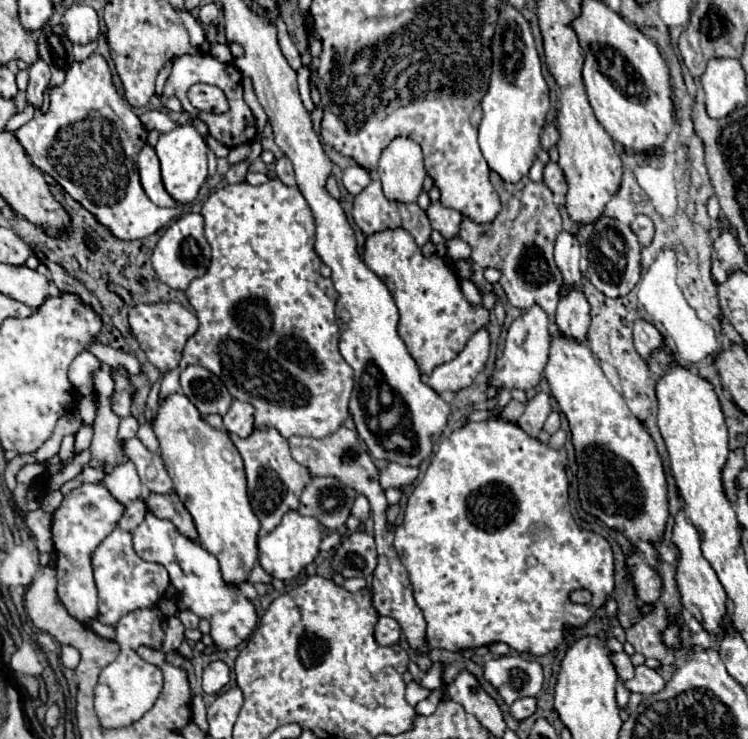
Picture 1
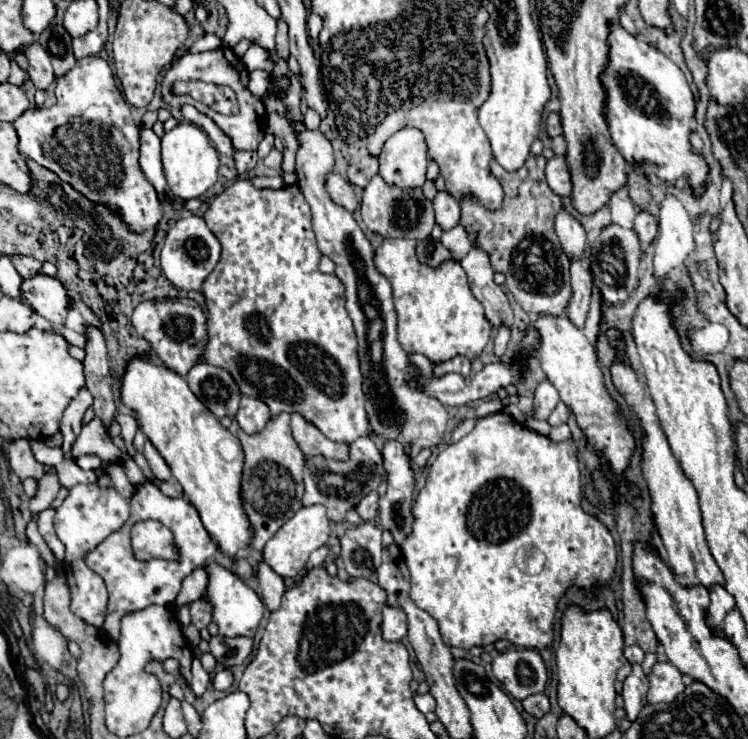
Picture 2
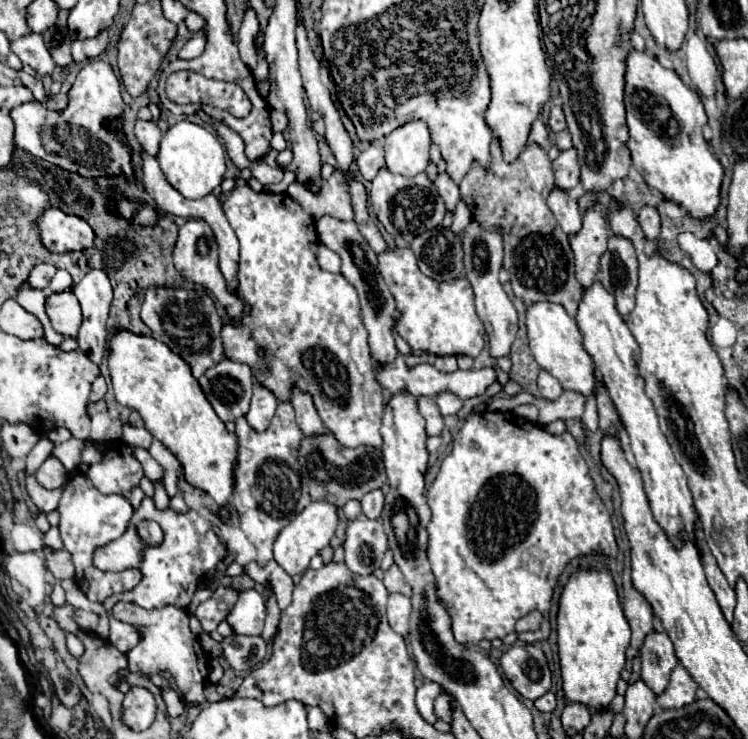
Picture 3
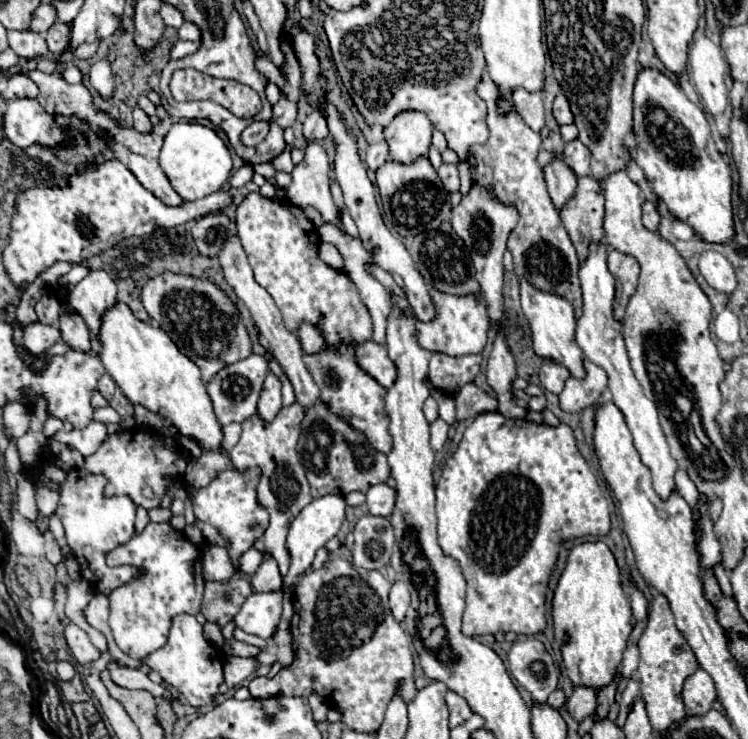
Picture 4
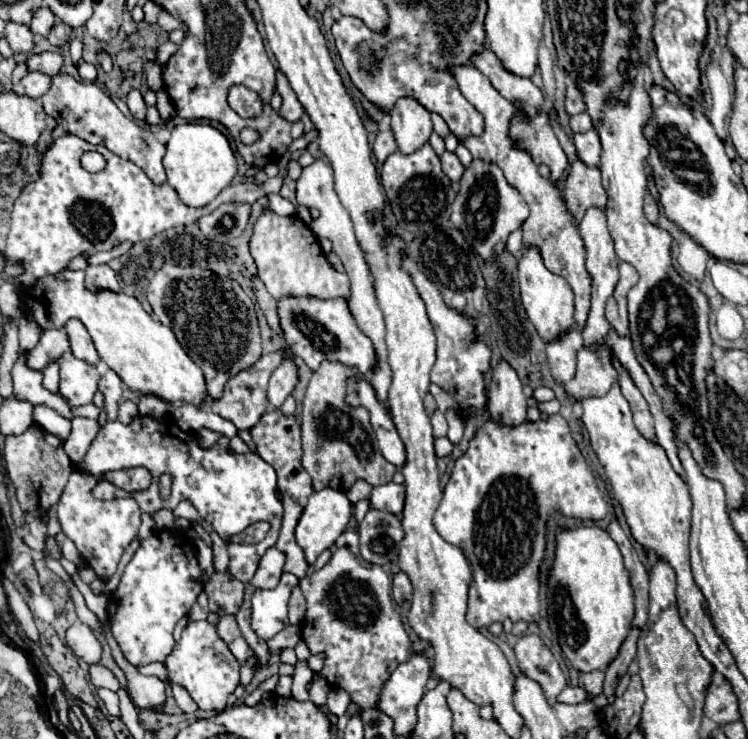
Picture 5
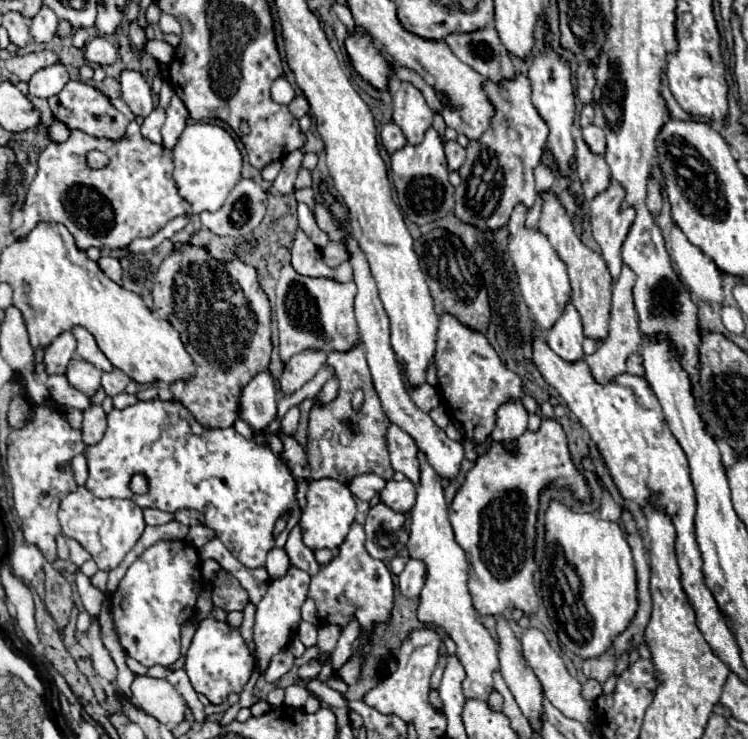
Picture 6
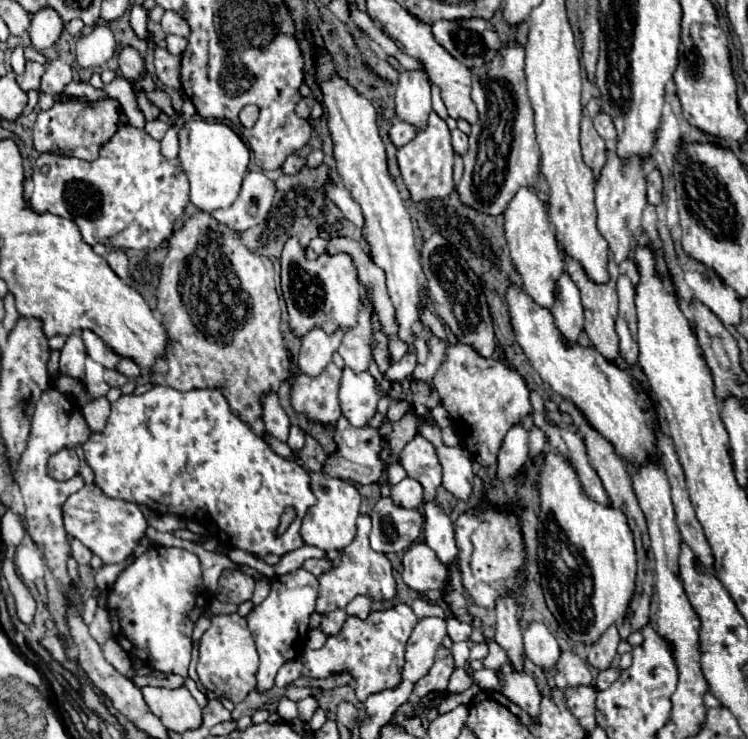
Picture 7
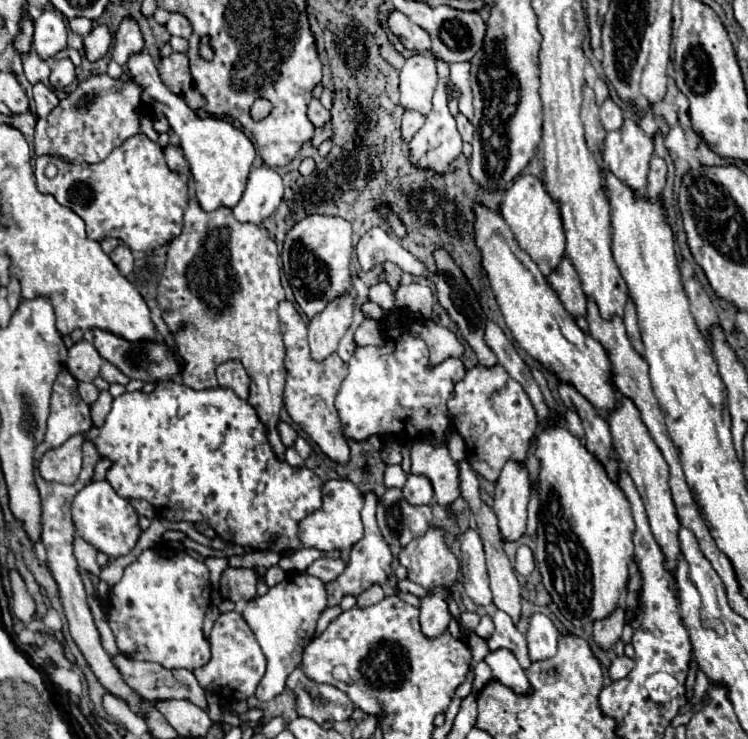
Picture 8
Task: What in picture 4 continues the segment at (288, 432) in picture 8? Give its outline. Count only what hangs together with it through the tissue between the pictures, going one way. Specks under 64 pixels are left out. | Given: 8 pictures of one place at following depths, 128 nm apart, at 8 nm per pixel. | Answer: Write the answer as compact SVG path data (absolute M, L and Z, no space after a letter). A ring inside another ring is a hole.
M302 324L298 332L300 332L300 342L306 352L318 352L324 348L324 340L322 340L320 332L316 328L312 328L310 324ZM364 342L360 348L356 348L358 364L378 380L380 386L390 388L396 382L396 364L388 358L388 352L384 346L376 342ZM252 354L252 358L238 360L236 364L224 366L208 384L208 394L214 404L214 412L218 416L220 424L230 424L230 422L244 422L248 416L256 414L256 404L258 396L262 392L262 382L266 376L266 358L260 354Z

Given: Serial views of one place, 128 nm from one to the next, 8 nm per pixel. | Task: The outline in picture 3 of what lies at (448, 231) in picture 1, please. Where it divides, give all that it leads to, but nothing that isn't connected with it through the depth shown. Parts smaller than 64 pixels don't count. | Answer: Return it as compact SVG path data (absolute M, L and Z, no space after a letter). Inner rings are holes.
M440 174L434 182L434 186L438 188L438 194L442 196L444 204L446 204L446 210L448 212L454 212L458 200L460 200L460 192L458 192L458 186L450 180L448 174Z

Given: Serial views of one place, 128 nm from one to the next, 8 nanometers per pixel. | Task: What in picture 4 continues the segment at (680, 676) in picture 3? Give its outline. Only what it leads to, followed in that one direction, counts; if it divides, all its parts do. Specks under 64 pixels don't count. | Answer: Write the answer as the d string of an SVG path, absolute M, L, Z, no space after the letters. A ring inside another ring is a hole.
M696 670L684 680L680 696L682 696L686 712L690 712L692 716L708 712L712 708L712 702L716 700L712 678L704 670Z

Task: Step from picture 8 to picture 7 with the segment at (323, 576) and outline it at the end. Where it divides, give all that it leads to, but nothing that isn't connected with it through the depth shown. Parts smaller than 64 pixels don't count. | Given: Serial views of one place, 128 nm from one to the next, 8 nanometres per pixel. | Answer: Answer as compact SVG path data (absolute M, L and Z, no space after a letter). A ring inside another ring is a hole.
M326 558L326 560L306 560L304 564L302 564L302 568L304 570L308 570L308 572L312 572L314 576L320 576L320 574L324 574L328 568L332 568L332 562Z

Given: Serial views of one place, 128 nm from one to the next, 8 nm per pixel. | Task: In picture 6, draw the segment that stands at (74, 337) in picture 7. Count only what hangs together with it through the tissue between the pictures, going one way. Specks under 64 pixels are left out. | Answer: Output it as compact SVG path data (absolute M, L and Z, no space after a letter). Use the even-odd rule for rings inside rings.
M62 332L54 342L50 342L44 348L44 360L42 364L46 366L48 374L64 374L68 360L76 352L76 340L72 332Z

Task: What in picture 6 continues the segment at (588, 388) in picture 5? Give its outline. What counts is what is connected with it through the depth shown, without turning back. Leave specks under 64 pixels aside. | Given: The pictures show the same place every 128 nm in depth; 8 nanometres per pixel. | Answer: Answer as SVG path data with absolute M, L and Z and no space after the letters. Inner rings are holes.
M622 266L622 274L620 274L620 278L616 280L616 284L612 288L608 340L592 356L584 356L584 362L588 364L592 376L594 376L594 380L598 384L608 384L614 376L624 374L626 372L626 358L630 354L638 352L638 340L642 340L642 336L640 336L640 330L638 330L638 316L636 316L636 308L634 308L634 300L632 300L634 280L636 280L636 274L628 266Z

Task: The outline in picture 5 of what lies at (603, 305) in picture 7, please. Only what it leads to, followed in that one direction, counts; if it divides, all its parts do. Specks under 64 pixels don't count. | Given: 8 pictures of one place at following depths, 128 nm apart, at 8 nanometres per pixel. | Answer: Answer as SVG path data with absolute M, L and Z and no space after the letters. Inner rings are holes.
M466 64L466 66L452 68L452 74L456 76L460 92L468 98L468 102L472 102L476 106L476 110L484 116L484 122L486 122L486 130L482 136L470 136L462 144L470 150L470 154L476 160L496 164L504 172L504 178L508 180L508 184L514 186L522 194L522 198L526 200L526 204L530 208L530 216L522 224L522 248L526 250L526 248L536 246L540 250L544 266L552 274L562 276L570 284L570 288L576 296L574 322L578 328L584 328L584 320L588 318L588 308L590 308L590 300L588 300L590 280L588 280L588 272L584 268L586 252L584 252L584 242L580 240L578 228L572 224L572 218L570 218L566 204L560 196L560 190L550 180L546 180L538 174L538 166L534 164L532 156L524 148L518 148L518 142L510 138L510 126L518 114L516 106L510 100L506 100L490 84L490 80L474 66Z

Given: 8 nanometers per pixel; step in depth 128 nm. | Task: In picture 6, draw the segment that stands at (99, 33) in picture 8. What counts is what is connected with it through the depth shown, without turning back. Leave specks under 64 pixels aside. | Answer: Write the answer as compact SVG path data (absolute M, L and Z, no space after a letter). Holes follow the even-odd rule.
M96 36L94 40L90 40L84 46L84 52L86 52L86 60L92 60L94 64L100 64L100 66L114 64L118 58L116 48L104 36Z

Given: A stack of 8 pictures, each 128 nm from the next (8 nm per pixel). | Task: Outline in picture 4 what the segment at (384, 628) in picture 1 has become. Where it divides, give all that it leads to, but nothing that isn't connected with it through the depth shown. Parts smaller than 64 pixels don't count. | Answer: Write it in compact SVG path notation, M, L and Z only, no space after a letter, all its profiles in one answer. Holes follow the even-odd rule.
M394 582L392 590L390 590L390 610L396 622L402 622L402 618L406 616L410 604L410 592L408 586L404 582Z

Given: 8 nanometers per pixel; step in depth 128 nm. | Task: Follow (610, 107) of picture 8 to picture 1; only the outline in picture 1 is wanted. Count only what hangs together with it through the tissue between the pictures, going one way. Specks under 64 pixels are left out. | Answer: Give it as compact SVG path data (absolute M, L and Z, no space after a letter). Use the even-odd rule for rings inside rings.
M548 162L546 168L544 168L544 184L550 188L552 194L566 194L568 186L566 186L566 180L564 180L564 174L560 170L560 166L556 162Z

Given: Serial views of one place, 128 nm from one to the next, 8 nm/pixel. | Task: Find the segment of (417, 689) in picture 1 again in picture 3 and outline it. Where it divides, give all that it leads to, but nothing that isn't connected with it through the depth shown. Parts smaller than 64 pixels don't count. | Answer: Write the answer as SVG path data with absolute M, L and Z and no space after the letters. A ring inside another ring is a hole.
M440 694L436 700L434 700L434 714L446 722L452 720L452 712L450 712L450 696L446 694Z

